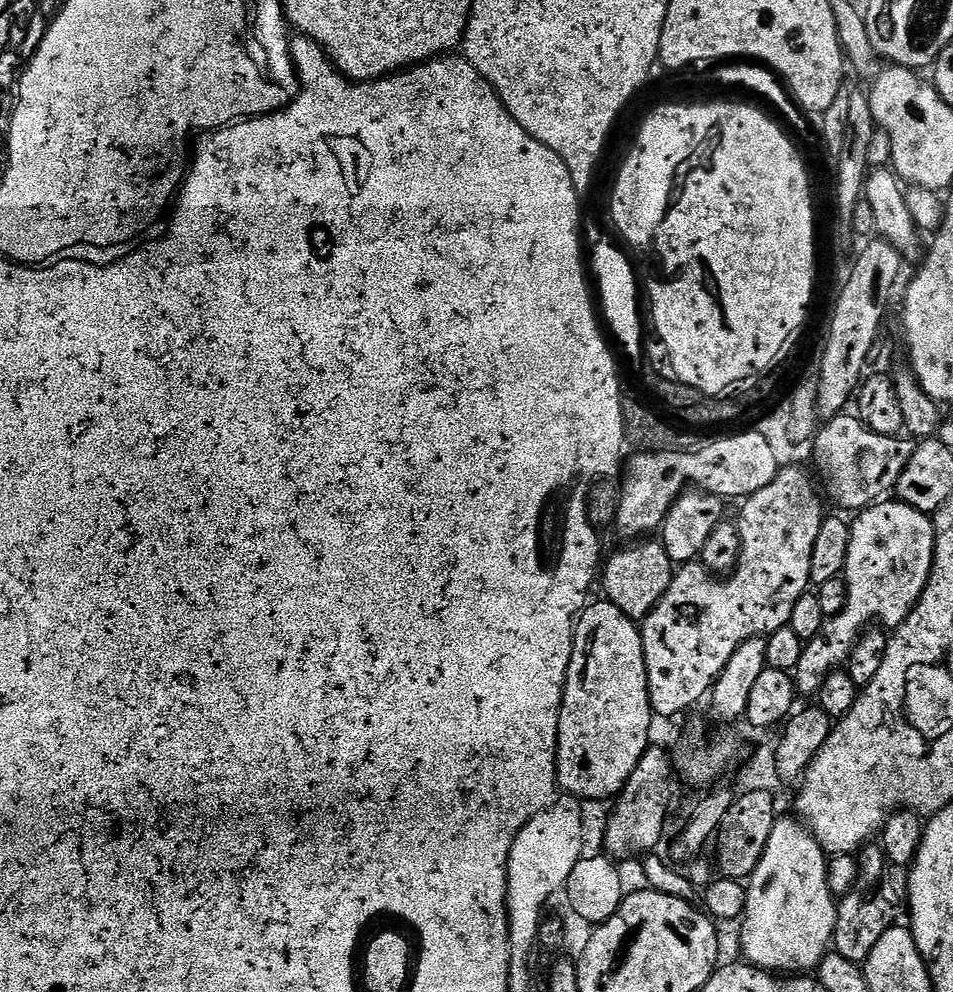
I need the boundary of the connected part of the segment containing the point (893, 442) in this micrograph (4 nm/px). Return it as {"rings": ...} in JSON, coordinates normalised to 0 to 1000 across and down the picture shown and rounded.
{"rings":[[[885,415],[872,420],[858,433],[852,453],[868,498],[881,511],[902,516],[939,493],[962,447],[955,442],[922,439],[903,426],[899,418],[890,418]]]}

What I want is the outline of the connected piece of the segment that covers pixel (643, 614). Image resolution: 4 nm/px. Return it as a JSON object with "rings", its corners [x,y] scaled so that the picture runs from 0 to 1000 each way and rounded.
{"rings":[[[676,542],[660,548],[663,548],[660,552],[652,551],[633,566],[633,600],[644,611],[648,611],[653,619],[657,619],[662,625],[674,627],[684,618],[686,611],[690,611],[695,599],[703,595],[707,570],[692,543]]]}

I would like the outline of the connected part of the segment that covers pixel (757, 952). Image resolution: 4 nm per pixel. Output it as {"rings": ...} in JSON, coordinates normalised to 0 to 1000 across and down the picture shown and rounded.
{"rings":[[[815,826],[812,837],[804,849],[804,857],[784,888],[785,904],[776,935],[776,952],[781,955],[780,967],[811,982],[848,982],[859,977],[863,966],[868,964],[877,936],[878,904],[869,892],[870,864],[838,826]]]}

